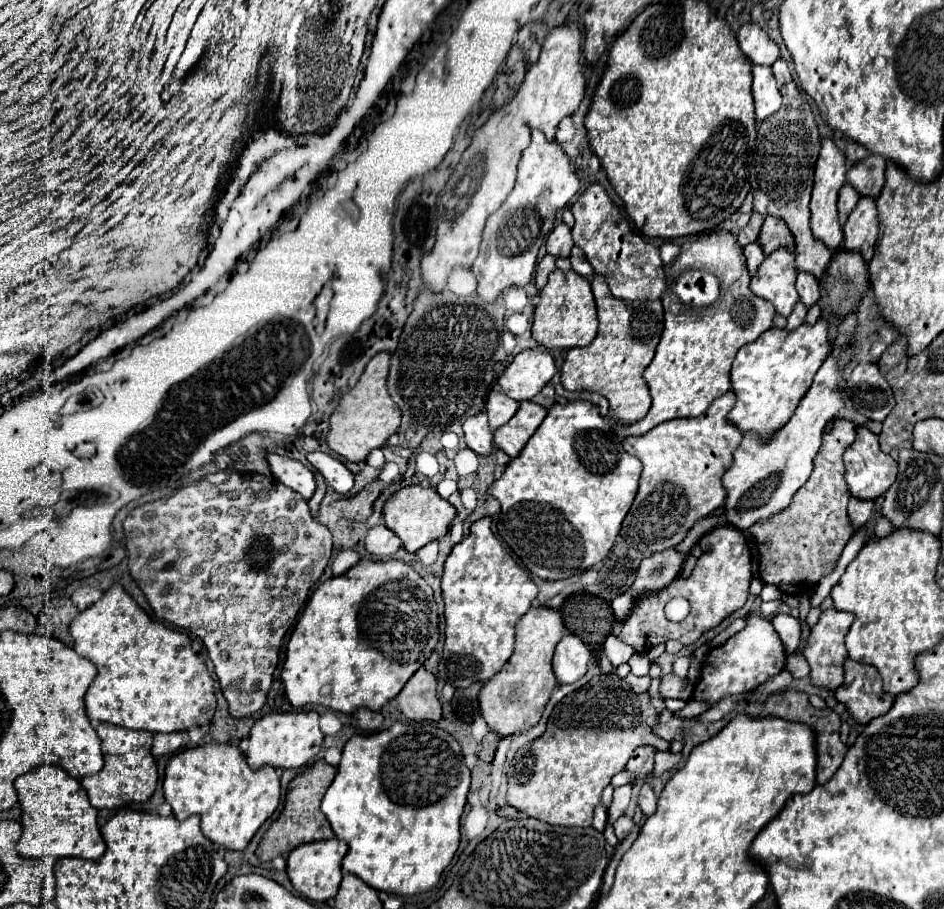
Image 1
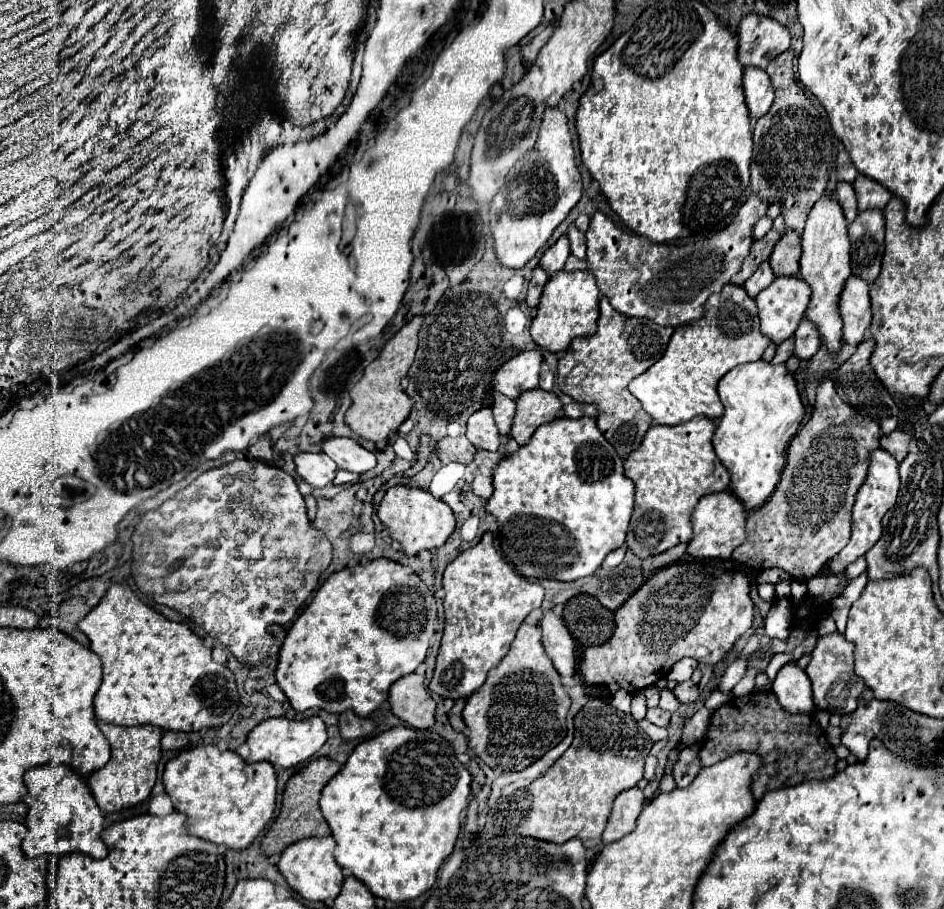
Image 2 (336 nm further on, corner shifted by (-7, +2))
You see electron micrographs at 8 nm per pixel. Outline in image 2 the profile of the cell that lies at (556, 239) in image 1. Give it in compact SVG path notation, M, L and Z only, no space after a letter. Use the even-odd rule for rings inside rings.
M563 235L563 237L559 237L559 241L557 241L553 247L549 247L549 249L545 251L545 255L541 257L539 265L541 265L541 267L547 271L547 275L551 277L551 275L555 275L557 271L563 269L563 265L565 265L565 261L567 261L569 253L571 253L571 249L569 249L569 243L567 243L567 235Z

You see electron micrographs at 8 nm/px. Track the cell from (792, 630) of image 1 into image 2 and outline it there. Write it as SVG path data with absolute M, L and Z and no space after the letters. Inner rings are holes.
M789 661L779 669L771 691L777 695L779 703L789 713L799 713L799 711L811 713L813 711L811 681L805 669L799 667L797 661Z

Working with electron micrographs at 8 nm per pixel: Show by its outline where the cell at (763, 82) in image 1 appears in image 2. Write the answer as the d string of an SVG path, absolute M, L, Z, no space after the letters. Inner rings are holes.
M745 67L743 77L745 87L745 99L747 107L753 119L763 117L773 103L773 91L771 91L771 79L767 79L767 73L757 67Z

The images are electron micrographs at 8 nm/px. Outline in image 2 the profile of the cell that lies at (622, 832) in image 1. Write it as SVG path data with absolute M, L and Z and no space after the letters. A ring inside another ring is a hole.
M639 787L625 789L617 795L609 823L603 831L603 843L617 841L635 829L635 821L643 809L643 791Z

